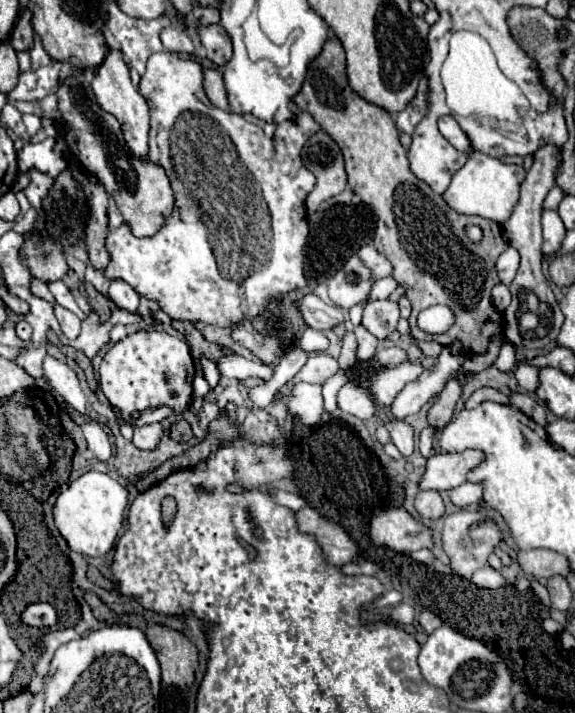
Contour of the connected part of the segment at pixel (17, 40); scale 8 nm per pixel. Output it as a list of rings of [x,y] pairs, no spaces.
[[[25,8],[23,14],[21,14],[21,18],[19,18],[19,22],[17,22],[17,26],[11,32],[9,44],[17,52],[31,50],[33,48],[33,38],[35,38],[35,32],[33,32],[33,26],[31,26],[31,10]]]

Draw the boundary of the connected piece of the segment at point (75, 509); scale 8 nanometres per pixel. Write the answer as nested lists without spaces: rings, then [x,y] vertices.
[[[91,470],[79,476],[75,482],[71,482],[69,488],[57,498],[53,508],[55,526],[59,528],[61,536],[67,540],[73,552],[79,552],[83,556],[103,556],[115,544],[127,504],[129,492],[125,486],[121,486],[109,474]]]

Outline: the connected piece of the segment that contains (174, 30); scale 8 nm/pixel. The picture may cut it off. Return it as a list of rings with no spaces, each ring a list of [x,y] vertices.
[[[181,26],[163,28],[161,30],[161,42],[163,42],[165,50],[169,50],[169,52],[185,52],[185,54],[193,52],[193,42]]]

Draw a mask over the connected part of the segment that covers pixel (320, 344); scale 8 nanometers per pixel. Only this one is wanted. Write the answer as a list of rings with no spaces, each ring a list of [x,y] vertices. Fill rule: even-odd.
[[[305,328],[301,340],[299,340],[299,348],[303,352],[325,352],[329,348],[329,338],[315,338],[315,332],[309,332]]]

